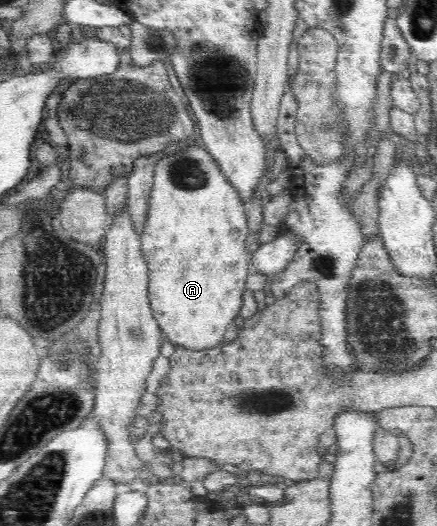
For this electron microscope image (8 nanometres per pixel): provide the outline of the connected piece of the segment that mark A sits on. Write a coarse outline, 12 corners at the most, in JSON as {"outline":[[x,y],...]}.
{"outline":[[197,145],[155,165],[141,251],[165,340],[224,344],[246,205]]}

